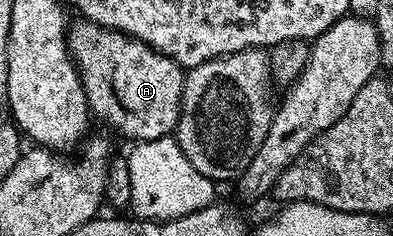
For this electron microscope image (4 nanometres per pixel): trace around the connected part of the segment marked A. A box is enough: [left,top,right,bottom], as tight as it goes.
[67,18,185,142]

